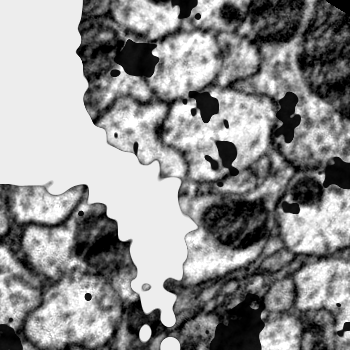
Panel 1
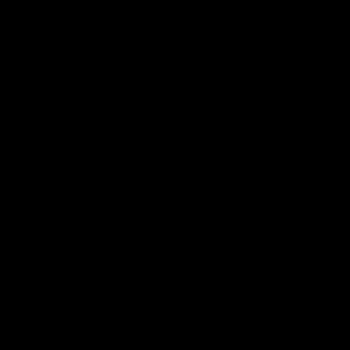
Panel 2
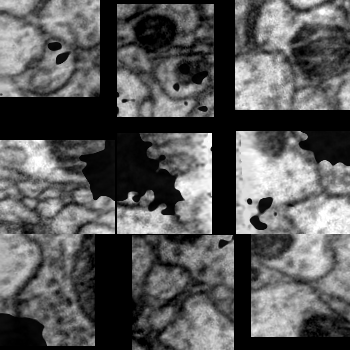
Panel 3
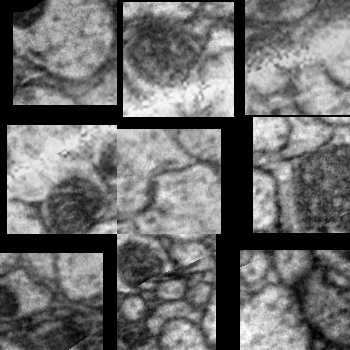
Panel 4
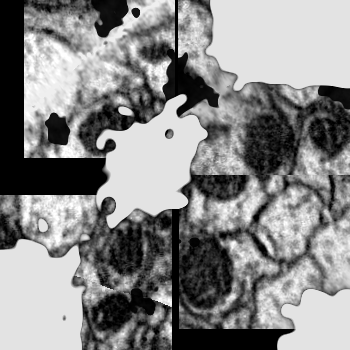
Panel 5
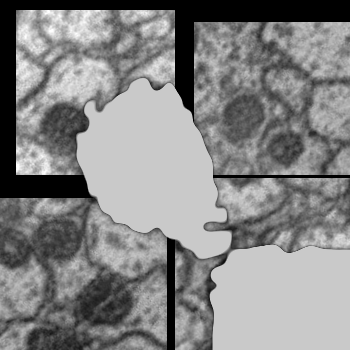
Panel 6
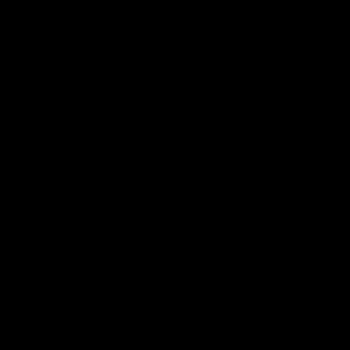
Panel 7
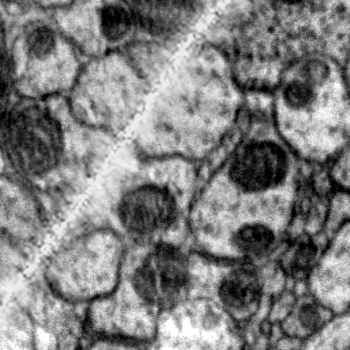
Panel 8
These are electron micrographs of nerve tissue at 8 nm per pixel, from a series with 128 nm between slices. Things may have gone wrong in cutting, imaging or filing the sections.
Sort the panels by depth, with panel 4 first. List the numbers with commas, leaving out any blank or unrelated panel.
4, 5, 3, 1, 8, 6

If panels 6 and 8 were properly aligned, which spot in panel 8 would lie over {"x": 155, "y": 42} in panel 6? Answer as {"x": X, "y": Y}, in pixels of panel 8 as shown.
{"x": 306, "y": 211}

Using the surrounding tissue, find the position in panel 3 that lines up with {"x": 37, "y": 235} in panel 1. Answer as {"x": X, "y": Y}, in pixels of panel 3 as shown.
{"x": 268, "y": 4}

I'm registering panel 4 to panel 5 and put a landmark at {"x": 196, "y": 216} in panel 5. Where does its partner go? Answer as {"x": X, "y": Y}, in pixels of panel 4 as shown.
{"x": 215, "y": 41}

